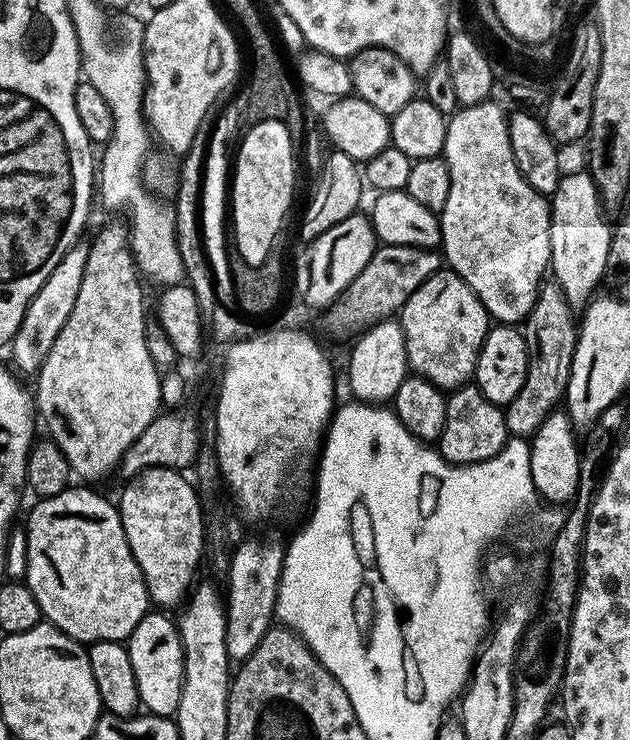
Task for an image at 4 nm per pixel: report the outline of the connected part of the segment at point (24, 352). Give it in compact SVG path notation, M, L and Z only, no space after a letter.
M78 242L64 255L62 262L54 266L50 278L34 294L34 298L24 311L24 317L20 323L20 329L10 341L12 348L12 360L20 372L39 373L44 365L46 354L50 354L50 346L54 346L54 338L62 330L66 318L70 318L70 310L74 310L74 302L78 302L78 290L82 286L82 278L86 270L86 258L88 257L89 245Z

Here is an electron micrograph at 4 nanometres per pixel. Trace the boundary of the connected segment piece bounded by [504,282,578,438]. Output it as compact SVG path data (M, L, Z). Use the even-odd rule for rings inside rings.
M555 282L541 283L534 306L522 324L528 355L526 382L522 382L522 390L518 390L516 397L504 408L506 426L513 437L533 436L544 419L557 409L559 404L556 403L565 399L578 335L578 320L572 316L575 316L574 310L569 306L560 285Z

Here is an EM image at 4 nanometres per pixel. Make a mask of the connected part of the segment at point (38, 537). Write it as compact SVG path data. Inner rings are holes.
M69 486L62 494L45 496L35 501L28 516L28 570L26 583L40 607L40 615L53 628L66 633L81 644L100 640L127 641L132 631L150 611L148 587L142 570L126 542L120 510L104 496L88 488Z

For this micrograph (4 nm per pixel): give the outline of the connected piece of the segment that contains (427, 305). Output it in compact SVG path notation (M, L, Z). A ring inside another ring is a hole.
M457 272L434 273L400 309L398 319L406 338L408 367L415 375L435 384L441 390L455 390L471 381L476 363L488 337L490 317L482 302Z

